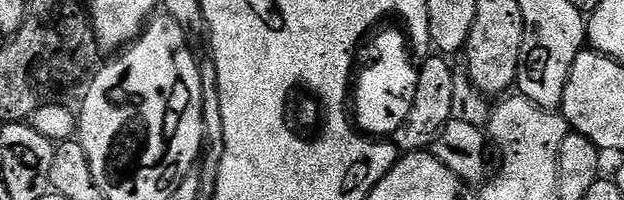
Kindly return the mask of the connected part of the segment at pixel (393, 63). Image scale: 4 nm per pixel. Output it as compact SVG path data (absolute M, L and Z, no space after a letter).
M388 28L374 40L374 62L363 72L354 88L354 120L365 135L374 138L395 135L410 114L417 91L417 67L407 44L405 33L398 28Z

